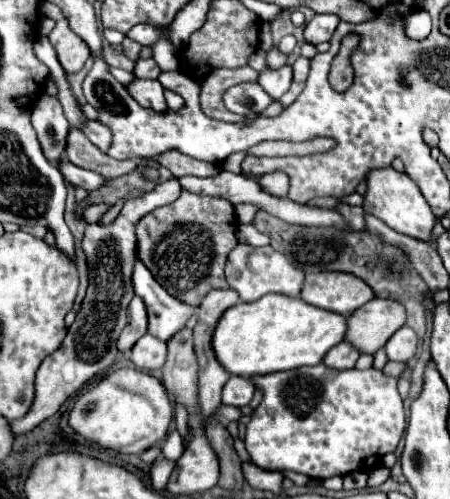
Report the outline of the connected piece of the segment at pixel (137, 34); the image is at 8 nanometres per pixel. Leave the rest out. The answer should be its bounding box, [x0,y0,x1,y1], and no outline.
[127,24,163,46]

